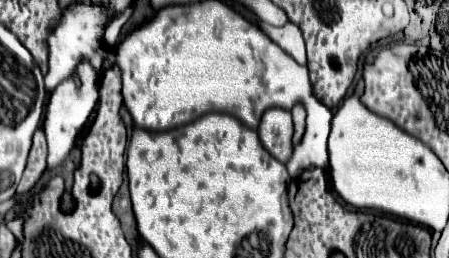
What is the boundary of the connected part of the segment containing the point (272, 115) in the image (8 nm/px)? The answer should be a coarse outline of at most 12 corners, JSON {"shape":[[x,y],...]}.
{"shape":[[267,109],[259,123],[263,147],[281,163],[293,155],[293,119]]}

